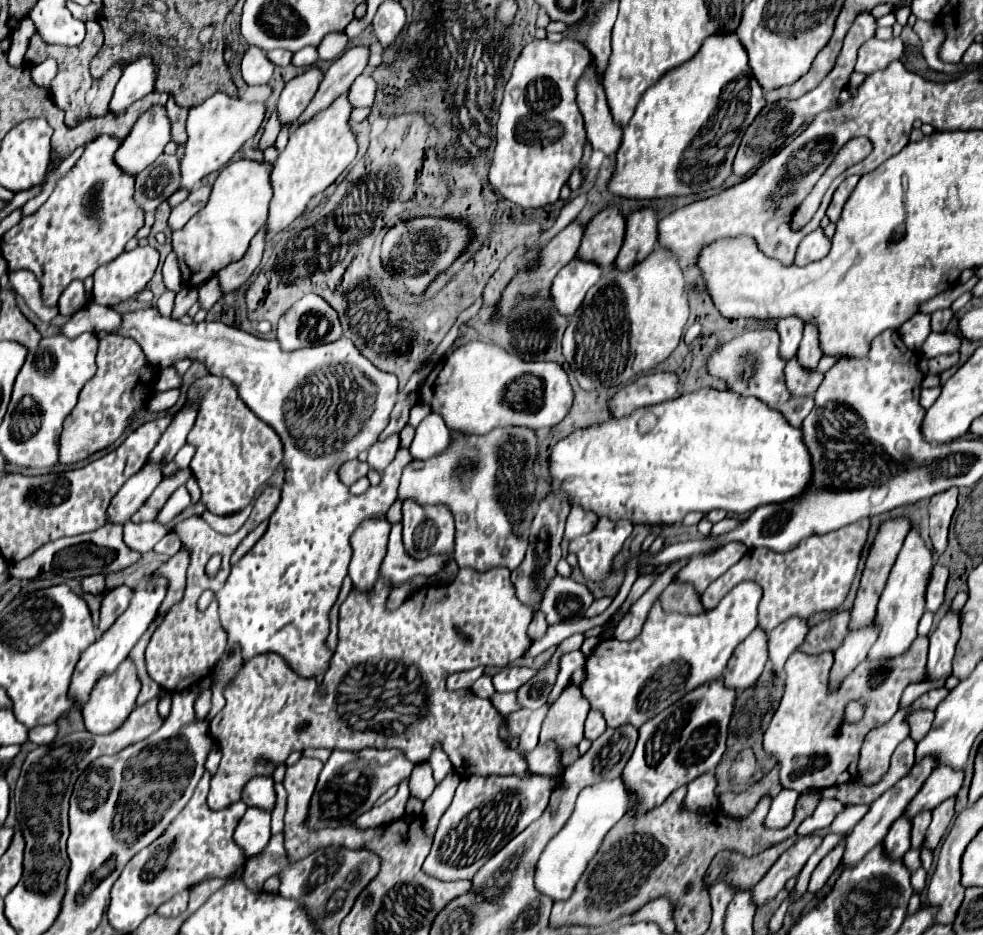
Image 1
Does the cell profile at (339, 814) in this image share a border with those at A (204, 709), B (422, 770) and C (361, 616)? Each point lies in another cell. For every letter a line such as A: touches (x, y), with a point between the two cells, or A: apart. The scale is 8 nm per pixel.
A: apart
B: touches (411, 772)
C: touches (377, 748)

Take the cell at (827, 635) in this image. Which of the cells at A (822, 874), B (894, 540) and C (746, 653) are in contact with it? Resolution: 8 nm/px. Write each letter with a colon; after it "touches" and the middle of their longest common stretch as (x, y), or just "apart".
A: apart
B: touches (848, 621)
C: apart

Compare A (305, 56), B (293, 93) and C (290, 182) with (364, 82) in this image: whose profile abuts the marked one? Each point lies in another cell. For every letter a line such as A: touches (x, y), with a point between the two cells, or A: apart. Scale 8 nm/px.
A: apart
B: apart
C: touches (349, 100)

